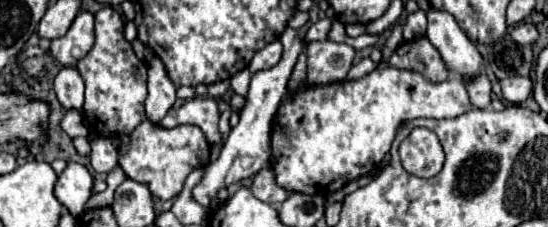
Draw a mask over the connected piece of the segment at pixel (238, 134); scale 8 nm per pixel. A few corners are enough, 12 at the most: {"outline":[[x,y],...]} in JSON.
{"outline":[[284,30],[280,62],[252,74],[240,122],[192,198],[204,208],[220,188],[270,166],[268,136],[302,50]]}

